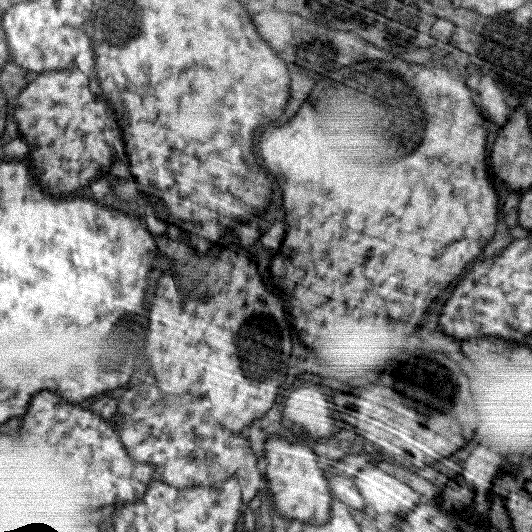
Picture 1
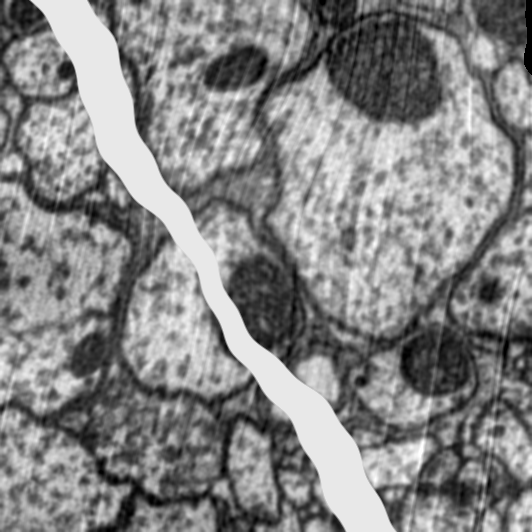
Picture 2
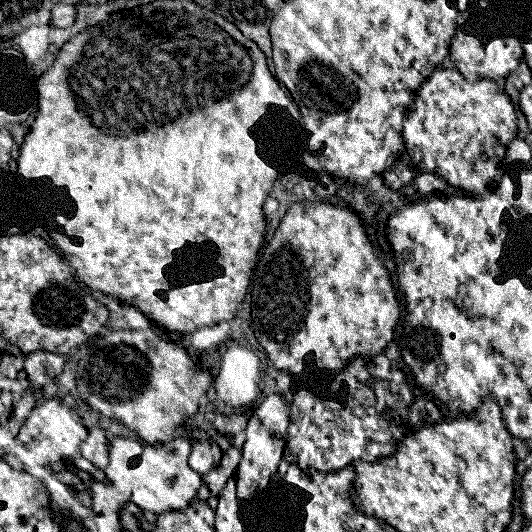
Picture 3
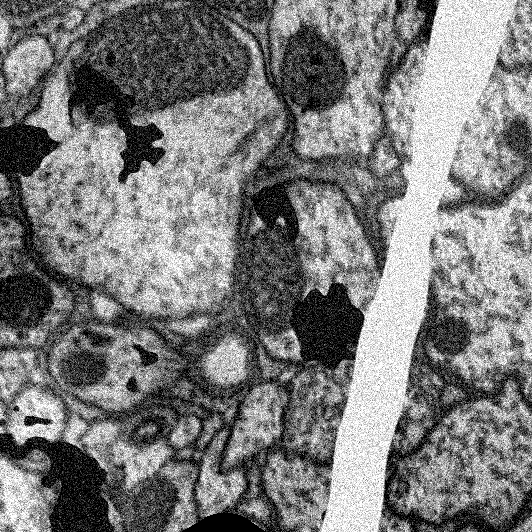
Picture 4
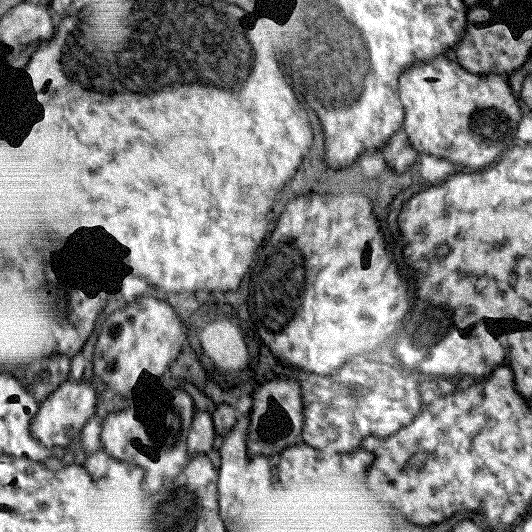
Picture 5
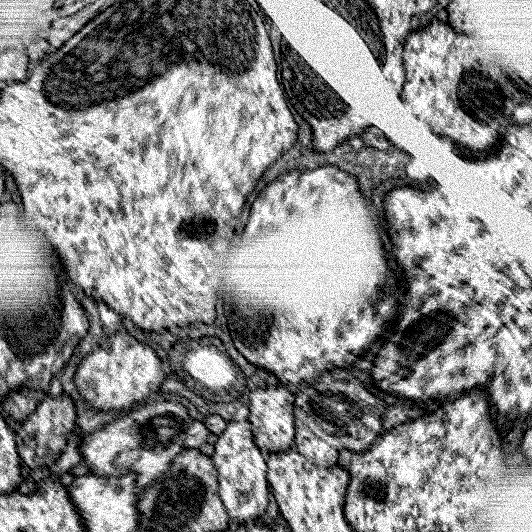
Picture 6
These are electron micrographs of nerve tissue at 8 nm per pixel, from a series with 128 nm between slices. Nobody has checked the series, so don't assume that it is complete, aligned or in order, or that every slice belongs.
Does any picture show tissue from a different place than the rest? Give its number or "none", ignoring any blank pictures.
none

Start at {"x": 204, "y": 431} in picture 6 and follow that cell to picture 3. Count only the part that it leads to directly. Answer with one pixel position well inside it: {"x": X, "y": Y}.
{"x": 205, "y": 456}

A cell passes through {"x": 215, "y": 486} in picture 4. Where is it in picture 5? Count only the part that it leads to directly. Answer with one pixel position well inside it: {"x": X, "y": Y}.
{"x": 249, "y": 479}

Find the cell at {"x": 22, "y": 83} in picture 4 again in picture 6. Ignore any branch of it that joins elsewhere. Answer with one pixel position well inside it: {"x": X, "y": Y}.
{"x": 10, "y": 67}

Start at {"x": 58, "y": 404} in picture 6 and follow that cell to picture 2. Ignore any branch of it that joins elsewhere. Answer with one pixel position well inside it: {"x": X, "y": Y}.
{"x": 500, "y": 434}

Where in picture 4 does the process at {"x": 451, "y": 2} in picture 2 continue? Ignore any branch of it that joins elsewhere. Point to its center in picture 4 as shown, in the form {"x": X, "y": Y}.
{"x": 73, "y": 19}

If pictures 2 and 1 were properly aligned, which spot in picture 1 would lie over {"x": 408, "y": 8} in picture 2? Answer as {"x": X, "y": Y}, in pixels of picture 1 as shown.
{"x": 400, "y": 38}

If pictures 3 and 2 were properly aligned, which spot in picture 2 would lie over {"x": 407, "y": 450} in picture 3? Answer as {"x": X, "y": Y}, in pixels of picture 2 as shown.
{"x": 86, "y": 453}

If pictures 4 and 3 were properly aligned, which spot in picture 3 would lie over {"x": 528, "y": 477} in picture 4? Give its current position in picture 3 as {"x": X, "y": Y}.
{"x": 507, "y": 508}

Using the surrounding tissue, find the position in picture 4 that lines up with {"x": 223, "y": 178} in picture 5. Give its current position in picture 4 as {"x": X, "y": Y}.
{"x": 195, "y": 171}

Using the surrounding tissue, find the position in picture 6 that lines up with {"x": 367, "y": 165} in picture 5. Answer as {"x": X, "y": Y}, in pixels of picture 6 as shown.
{"x": 344, "y": 159}

